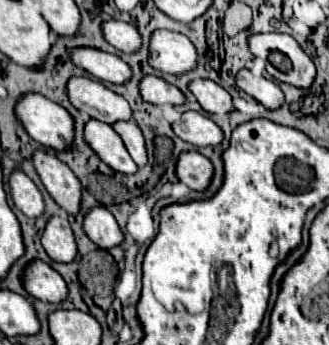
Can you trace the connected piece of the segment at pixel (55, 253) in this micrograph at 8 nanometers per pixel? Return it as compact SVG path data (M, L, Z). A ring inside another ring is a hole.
M53 215L47 221L41 243L47 251L47 255L55 261L61 261L61 263L73 261L73 257L77 253L73 231L69 227L69 221L63 215Z

